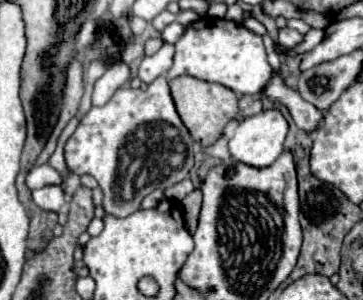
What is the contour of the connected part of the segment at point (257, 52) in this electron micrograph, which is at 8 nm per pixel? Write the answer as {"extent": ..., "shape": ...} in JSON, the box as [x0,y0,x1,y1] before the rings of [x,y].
{"extent":[167,18,271,94],"shape":[[[199,18],[197,22],[189,24],[185,28],[185,34],[175,42],[175,56],[173,56],[173,66],[167,72],[169,78],[177,78],[177,76],[195,76],[207,82],[217,82],[221,86],[231,88],[235,94],[259,94],[263,90],[263,86],[269,82],[271,78],[271,66],[267,62],[267,52],[263,46],[263,38],[249,32],[243,24],[231,22],[231,20],[219,20],[219,18]]]}

